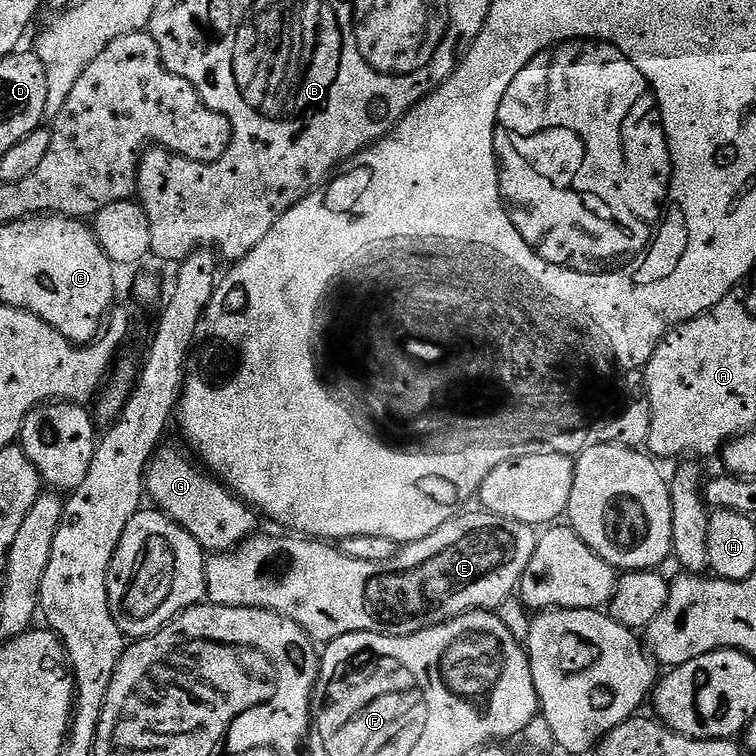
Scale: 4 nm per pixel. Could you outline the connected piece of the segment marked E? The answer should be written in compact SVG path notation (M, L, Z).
M483 510L475 511L476 512L465 511L463 514L457 514L453 516L451 520L448 520L442 526L438 526L438 530L434 530L434 534L430 534L429 536L427 536L426 538L422 538L421 540L416 540L412 544L403 545L403 547L401 547L399 551L397 551L396 556L394 558L390 558L386 562L358 562L354 558L346 558L346 554L344 552L341 552L339 547L333 546L331 543L328 542L321 542L315 538L301 538L299 535L296 534L280 534L284 536L260 536L261 534L253 534L249 536L243 544L240 544L237 548L232 549L232 551L218 552L209 555L207 559L205 559L204 573L206 574L207 603L217 604L218 606L234 606L235 608L261 608L262 610L277 612L278 614L282 614L286 618L290 618L294 622L298 622L298 626L302 626L302 630L306 630L306 634L308 635L308 637L310 637L313 642L320 646L327 646L328 643L330 643L330 641L332 641L334 638L342 638L342 634L354 634L355 632L377 632L378 634L386 634L387 636L409 636L410 634L414 634L415 632L426 630L427 628L429 628L430 626L434 626L435 624L445 624L446 621L458 618L459 616L461 616L462 614L466 614L467 612L490 612L493 610L499 610L499 608L502 606L502 602L513 599L514 593L517 591L517 589L519 589L520 579L524 577L526 566L530 566L530 558L532 557L532 555L534 554L534 550L536 549L538 532L537 529L533 527L533 525L523 524L522 522L514 522L510 518L495 516L492 512L486 512Z

